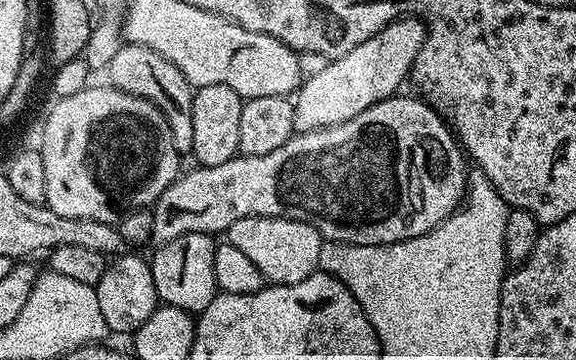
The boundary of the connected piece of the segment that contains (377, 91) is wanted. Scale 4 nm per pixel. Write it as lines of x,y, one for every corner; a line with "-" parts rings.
397,18
381,32
369,36
365,44
357,44
357,48
346,50
340,58
330,59
323,64
327,66
321,67
316,74
308,73
297,91
296,131
320,130
345,120
353,120
353,116
361,116
365,108
398,95
399,85
408,81
411,66
415,63
426,35
427,28
422,18

